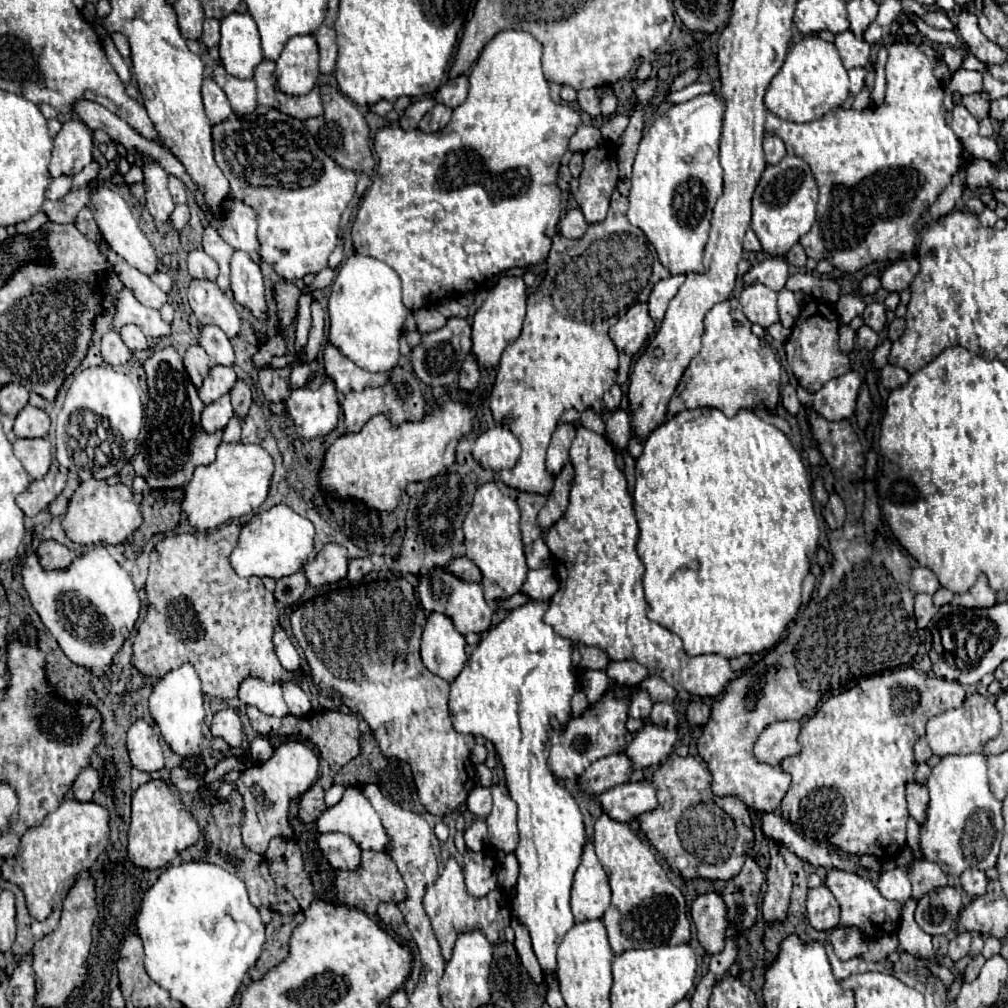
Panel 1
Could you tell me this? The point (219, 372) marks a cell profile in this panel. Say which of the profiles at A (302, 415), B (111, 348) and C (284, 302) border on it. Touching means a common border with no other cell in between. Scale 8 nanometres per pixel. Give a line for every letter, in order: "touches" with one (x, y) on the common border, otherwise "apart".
A: apart
B: apart
C: apart

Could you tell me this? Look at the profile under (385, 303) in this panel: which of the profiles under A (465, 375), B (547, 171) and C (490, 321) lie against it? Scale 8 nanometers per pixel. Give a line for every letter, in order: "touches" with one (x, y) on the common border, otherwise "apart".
A: apart
B: touches (392, 269)
C: apart

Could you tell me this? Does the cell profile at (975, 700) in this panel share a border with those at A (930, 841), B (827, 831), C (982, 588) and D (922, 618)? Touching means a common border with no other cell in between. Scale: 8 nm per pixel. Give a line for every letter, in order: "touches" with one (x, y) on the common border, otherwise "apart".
A: touches (962, 754)
B: touches (942, 712)
C: apart
D: apart

